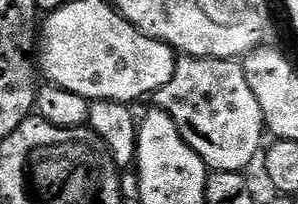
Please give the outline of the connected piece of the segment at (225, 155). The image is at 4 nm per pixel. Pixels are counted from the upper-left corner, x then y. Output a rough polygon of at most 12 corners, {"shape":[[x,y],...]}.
{"shape":[[178,57],[157,90],[210,171],[267,134],[240,61]]}

